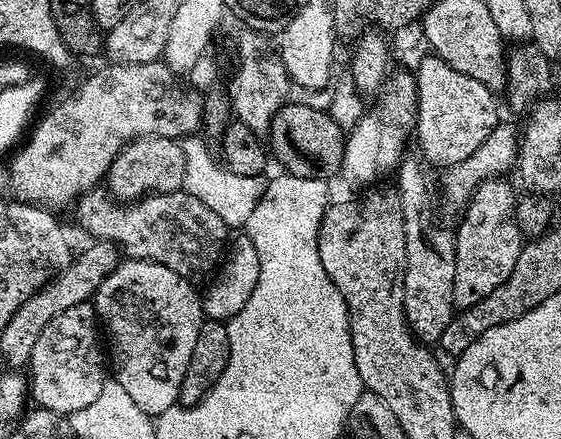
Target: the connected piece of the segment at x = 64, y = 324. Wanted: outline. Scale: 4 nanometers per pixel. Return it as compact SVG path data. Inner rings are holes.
M90 302L77 305L73 309L65 309L49 325L45 325L39 339L31 347L29 368L29 387L39 398L38 406L45 411L52 411L60 417L70 417L85 409L85 405L93 405L101 393L104 383L109 378L109 371L103 368L105 351L99 348L101 324Z

